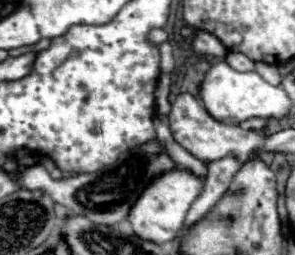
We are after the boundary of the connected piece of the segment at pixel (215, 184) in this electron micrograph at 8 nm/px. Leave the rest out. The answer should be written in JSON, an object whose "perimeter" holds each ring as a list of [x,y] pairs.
{"perimeter":[[[224,157],[220,161],[208,163],[208,179],[204,191],[198,195],[198,199],[192,203],[188,215],[186,215],[186,229],[196,225],[228,191],[232,175],[240,169],[240,163],[234,157]]]}

